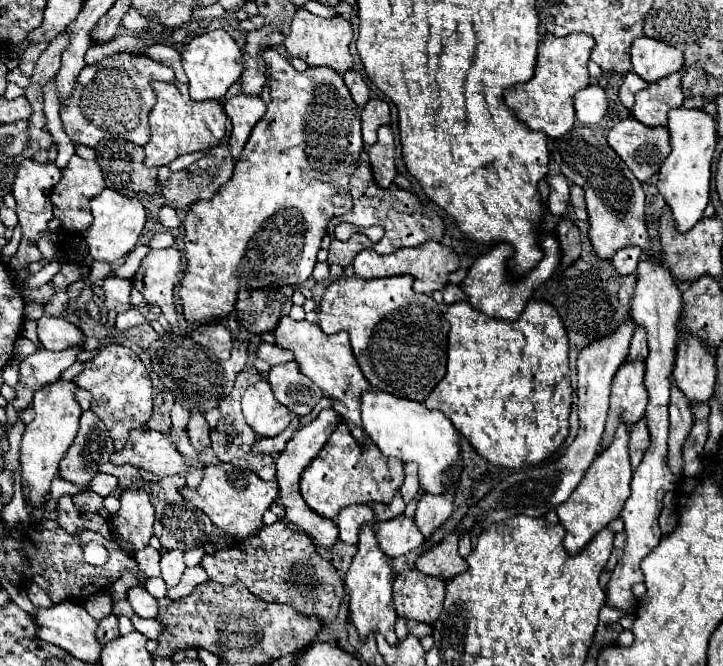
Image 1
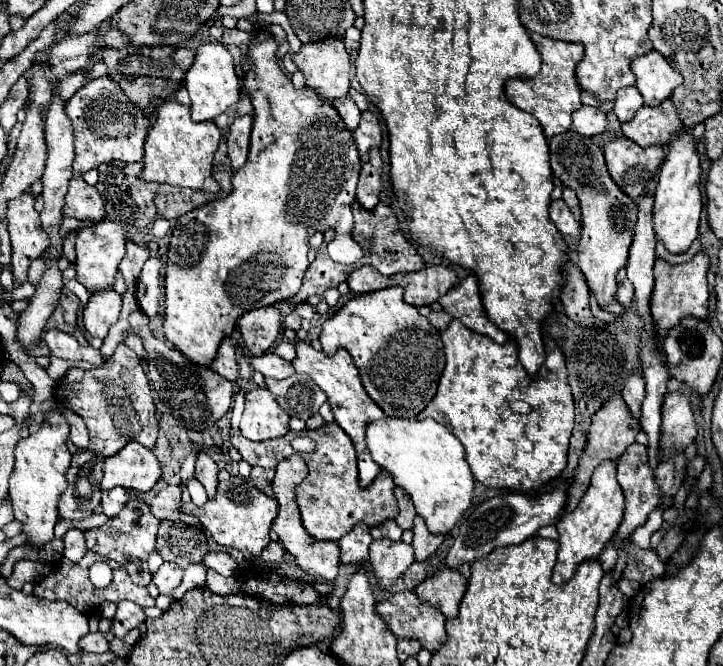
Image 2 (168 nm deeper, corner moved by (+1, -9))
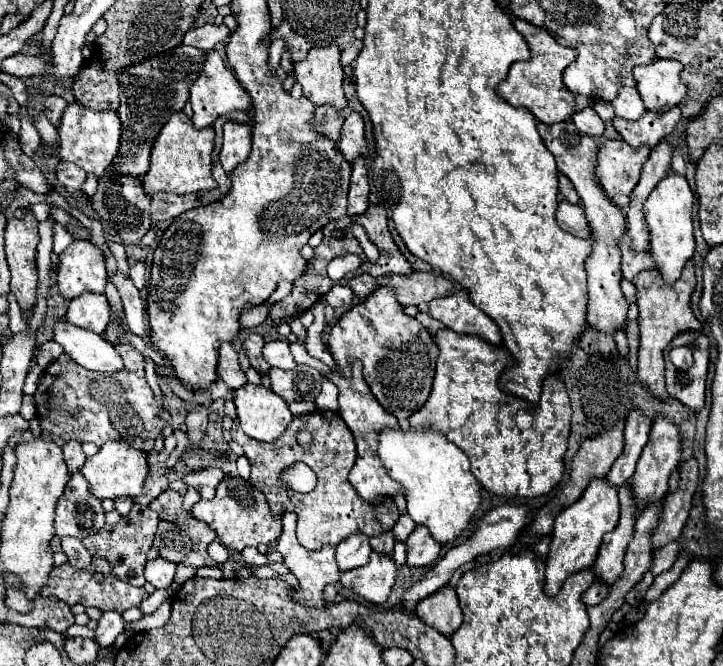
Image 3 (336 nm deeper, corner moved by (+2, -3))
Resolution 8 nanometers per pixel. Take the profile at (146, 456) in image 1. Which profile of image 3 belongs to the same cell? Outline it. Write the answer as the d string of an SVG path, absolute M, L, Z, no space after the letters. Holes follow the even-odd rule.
M106 442L98 454L90 456L86 460L86 464L80 470L84 474L84 478L90 484L90 494L94 494L98 500L116 500L120 496L130 496L136 498L142 492L142 484L144 478L148 474L148 462L146 462L146 454L142 450L134 450L130 444L126 442Z

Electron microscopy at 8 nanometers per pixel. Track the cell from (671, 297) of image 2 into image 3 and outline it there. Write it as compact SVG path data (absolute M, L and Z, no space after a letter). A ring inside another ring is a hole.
M690 260L680 280L674 284L666 284L658 270L646 270L640 272L634 280L634 286L638 288L638 324L640 324L640 352L638 352L638 378L648 392L658 400L668 400L668 392L664 388L664 350L672 342L676 334L682 334L684 330L700 330L700 322L696 320L692 308L690 308L690 296L696 286L696 274L694 274L694 262Z

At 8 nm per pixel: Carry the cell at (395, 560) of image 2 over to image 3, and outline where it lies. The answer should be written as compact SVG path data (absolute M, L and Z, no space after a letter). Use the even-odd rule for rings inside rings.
M372 552L364 568L340 574L340 584L370 604L384 604L396 578L396 564L384 554Z

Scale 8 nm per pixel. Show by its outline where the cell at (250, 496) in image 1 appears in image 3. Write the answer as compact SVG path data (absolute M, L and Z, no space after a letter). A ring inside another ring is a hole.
M224 478L218 484L216 496L212 500L200 500L198 504L194 504L192 516L206 522L212 530L216 530L220 542L230 552L242 552L246 546L272 546L278 542L282 530L282 520L272 516L266 504L266 496L242 478Z

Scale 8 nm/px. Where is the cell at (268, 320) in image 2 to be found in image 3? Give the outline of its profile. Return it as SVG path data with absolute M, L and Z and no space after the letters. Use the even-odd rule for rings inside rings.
M248 336L244 340L244 352L248 354L248 360L250 360L250 366L260 374L260 376L268 376L268 370L270 366L262 360L262 346L264 346L264 340L262 336Z

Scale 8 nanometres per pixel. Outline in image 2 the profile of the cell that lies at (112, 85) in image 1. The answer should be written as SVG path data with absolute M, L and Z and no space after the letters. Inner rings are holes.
M109 76L95 78L79 88L67 102L67 116L71 118L75 132L73 176L81 176L83 172L97 168L101 162L141 162L145 136L153 122L153 110L153 106L137 108L137 104L121 92L121 86L115 80L109 80Z

